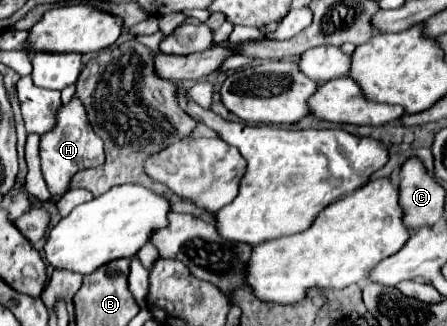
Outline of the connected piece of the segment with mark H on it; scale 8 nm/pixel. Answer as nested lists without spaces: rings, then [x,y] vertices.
[[[73,97],[69,105],[63,105],[59,109],[57,129],[53,129],[53,133],[41,135],[39,149],[41,149],[41,171],[51,195],[63,195],[65,191],[69,191],[69,181],[77,171],[99,167],[105,161],[103,141],[101,137],[97,137],[97,133],[93,133],[93,127],[87,121],[87,113],[77,97]]]

